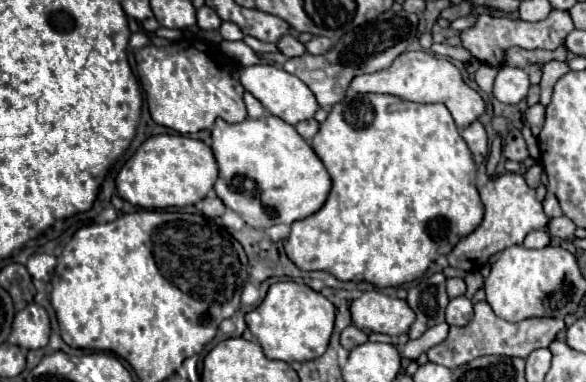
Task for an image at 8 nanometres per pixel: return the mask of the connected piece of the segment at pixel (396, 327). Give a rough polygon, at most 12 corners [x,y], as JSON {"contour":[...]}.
{"contour":[[376,290],[350,312],[366,334],[406,334],[416,314],[406,300]]}

